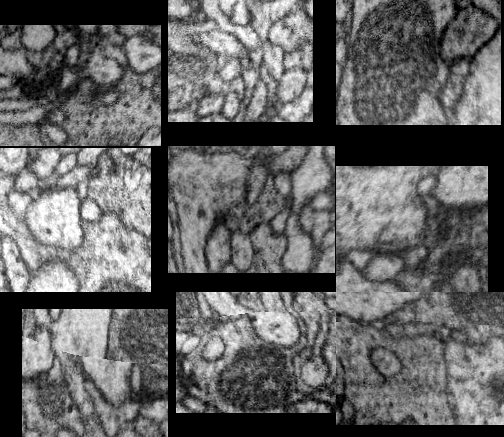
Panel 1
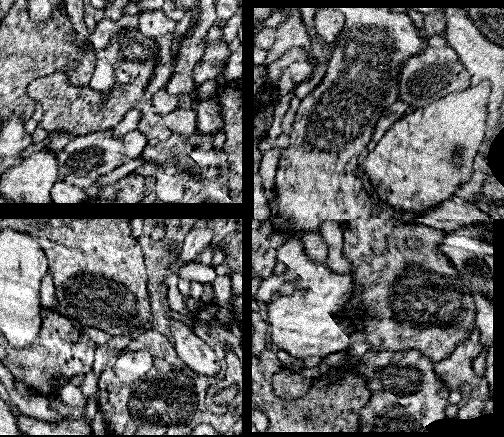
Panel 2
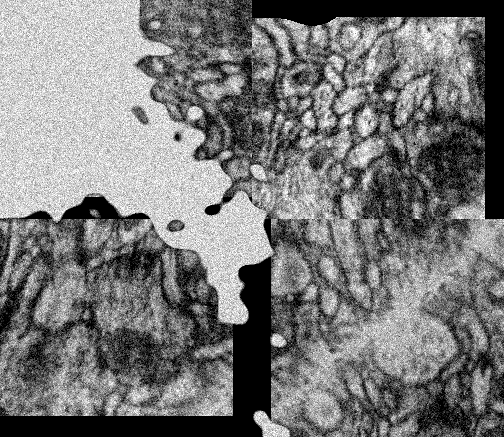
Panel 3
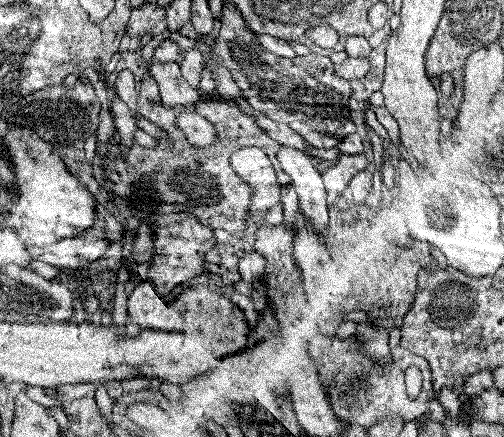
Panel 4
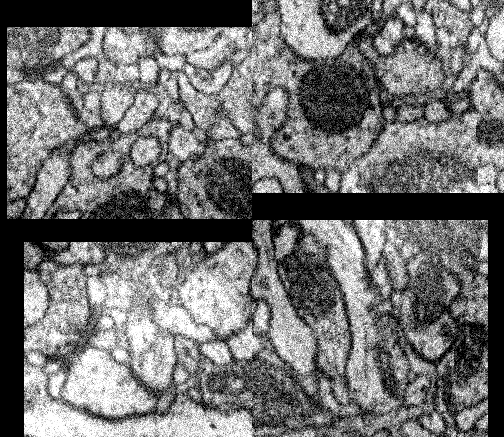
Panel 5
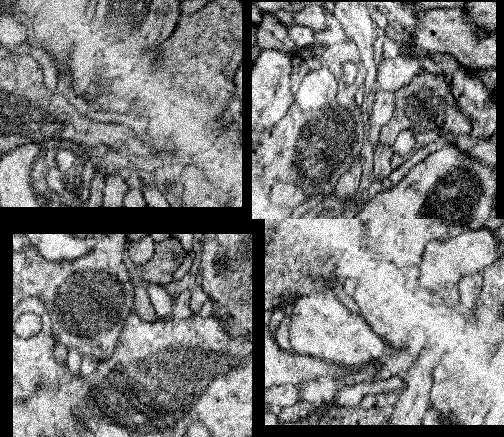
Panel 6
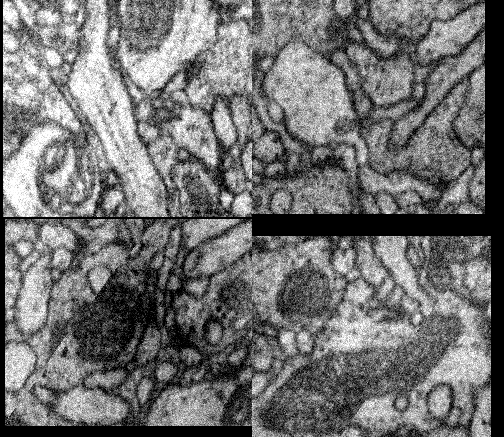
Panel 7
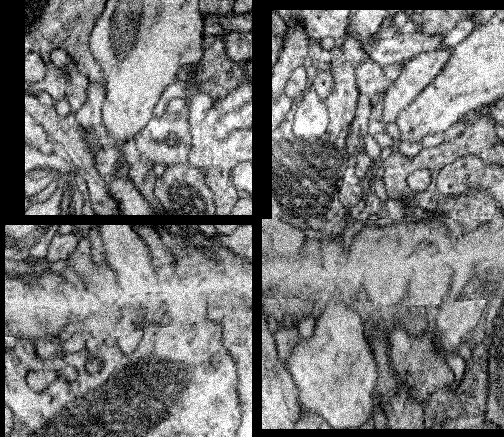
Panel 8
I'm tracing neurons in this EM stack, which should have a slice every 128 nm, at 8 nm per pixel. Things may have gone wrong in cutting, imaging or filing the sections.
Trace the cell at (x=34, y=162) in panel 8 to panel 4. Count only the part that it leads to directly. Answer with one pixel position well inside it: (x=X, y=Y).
(x=473, y=246)

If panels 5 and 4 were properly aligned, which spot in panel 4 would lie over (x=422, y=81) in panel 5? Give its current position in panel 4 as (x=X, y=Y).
(x=371, y=289)

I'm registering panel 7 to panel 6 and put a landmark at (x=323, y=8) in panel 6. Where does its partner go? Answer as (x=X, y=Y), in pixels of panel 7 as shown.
(x=87, y=231)

